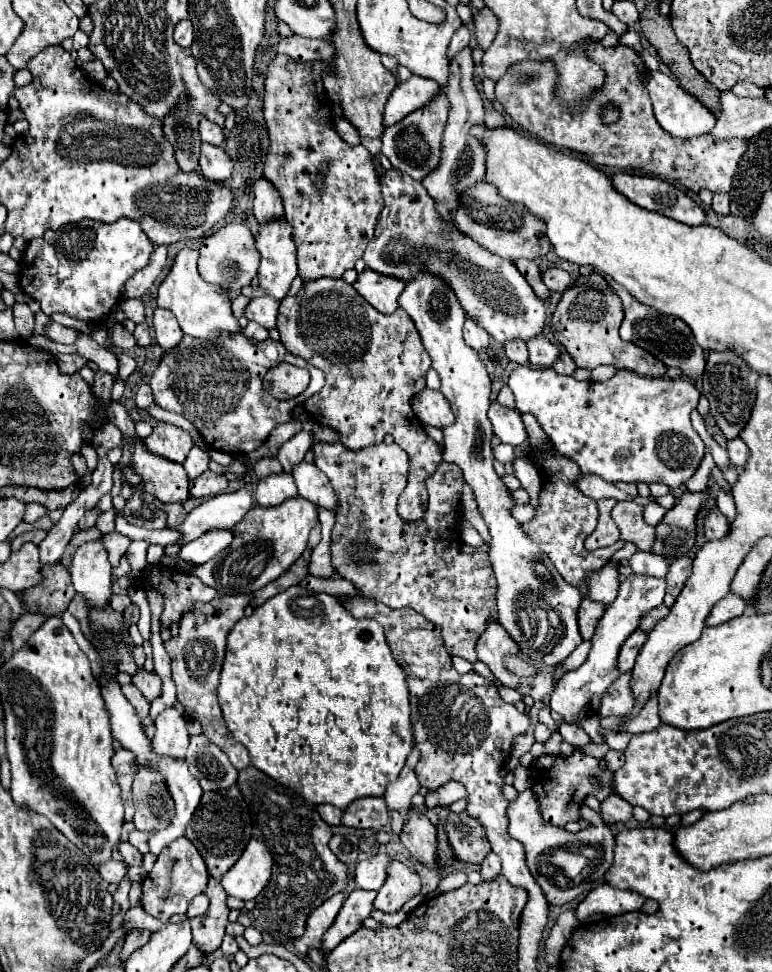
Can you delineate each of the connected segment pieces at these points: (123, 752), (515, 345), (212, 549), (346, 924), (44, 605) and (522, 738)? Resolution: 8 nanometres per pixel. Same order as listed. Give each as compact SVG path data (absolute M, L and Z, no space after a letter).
M120 748L114 758L112 758L112 766L116 770L116 776L118 776L118 784L122 788L122 802L126 806L126 820L132 820L134 816L134 806L132 806L132 794L130 794L130 786L132 786L132 780L138 772L136 768L136 758L132 756L132 752L128 752L126 748Z
M512 340L512 342L504 344L504 352L506 352L508 360L512 360L512 362L518 362L518 364L528 362L528 348L526 348L526 342L522 342L522 340Z
M212 530L212 532L202 534L200 538L184 544L182 550L180 550L180 556L186 562L204 564L204 562L212 560L212 556L216 556L218 552L228 548L230 542L232 542L230 530Z
M360 888L350 892L332 928L324 934L324 954L334 950L344 938L352 936L356 930L362 928L362 922L370 918L370 912L374 910L374 904L372 904L374 898L376 898L376 892L368 892Z
M62 564L44 566L40 574L42 582L22 592L26 612L36 612L44 618L60 616L62 612L66 612L68 604L76 594L70 582L70 574Z
M520 734L520 736L516 736L516 740L512 742L512 752L510 752L510 756L522 758L522 756L530 750L532 744L534 744L532 734Z

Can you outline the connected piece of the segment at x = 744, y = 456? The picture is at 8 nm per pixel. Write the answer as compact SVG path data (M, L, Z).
M742 438L728 440L728 456L730 462L736 466L744 466L748 460L748 446L742 442Z

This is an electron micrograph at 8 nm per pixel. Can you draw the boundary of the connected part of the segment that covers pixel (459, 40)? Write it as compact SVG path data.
M462 26L462 28L452 36L452 42L450 42L450 46L448 46L448 60L450 60L452 56L456 56L456 52L464 50L464 48L468 46L468 42L470 42L470 32Z

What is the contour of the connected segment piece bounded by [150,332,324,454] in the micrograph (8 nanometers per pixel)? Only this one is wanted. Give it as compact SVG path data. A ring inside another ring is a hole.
M220 332L216 340L206 342L184 336L176 348L162 354L158 368L150 378L150 386L154 402L164 410L182 414L190 420L210 448L228 454L246 454L260 448L276 424L288 422L290 412L296 406L302 406L324 386L324 372L310 366L306 360L292 356L280 342L264 340L256 344L242 332ZM282 362L290 362L300 368L306 366L310 370L308 388L288 402L272 398L262 388L266 370Z

